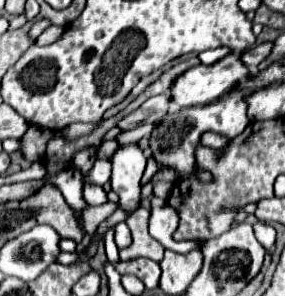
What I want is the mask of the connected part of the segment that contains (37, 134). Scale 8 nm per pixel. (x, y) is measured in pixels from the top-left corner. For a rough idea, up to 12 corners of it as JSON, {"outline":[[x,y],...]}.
{"outline":[[30,125],[20,139],[20,153],[40,161],[54,131]]}

